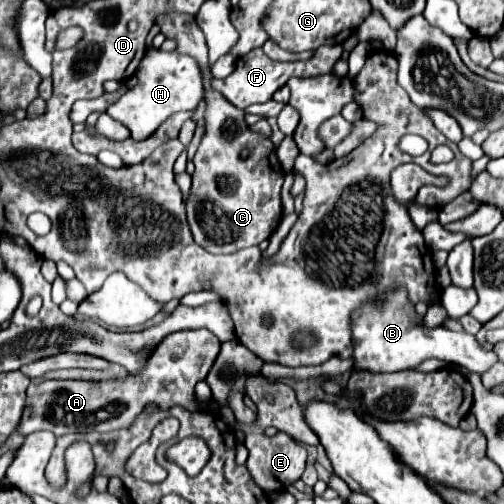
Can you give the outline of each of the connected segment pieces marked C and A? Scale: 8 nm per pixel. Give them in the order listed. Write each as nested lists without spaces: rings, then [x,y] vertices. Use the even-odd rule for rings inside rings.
[[[206,71],[204,77],[206,77],[204,79],[204,97],[208,103],[206,135],[194,155],[196,171],[192,177],[192,191],[190,191],[186,211],[188,211],[188,223],[192,229],[192,235],[198,245],[202,245],[210,253],[232,253],[232,251],[238,251],[244,247],[260,245],[280,225],[280,221],[282,221],[280,189],[282,189],[282,181],[284,181],[284,171],[282,171],[278,157],[274,157],[276,147],[272,145],[272,141],[266,135],[258,135],[258,133],[250,131],[250,127],[244,123],[244,111],[236,109],[220,93],[210,89],[210,79],[212,79],[210,71]],[[246,145],[252,151],[250,151],[248,159],[242,159],[240,151]]]
[[[208,329],[178,331],[168,335],[150,355],[146,369],[140,375],[130,375],[124,381],[44,381],[28,387],[28,399],[24,417],[18,431],[30,435],[34,431],[52,431],[56,437],[68,433],[108,433],[128,429],[134,419],[144,411],[148,403],[168,411],[172,407],[184,407],[188,411],[202,411],[194,387],[206,379],[216,355],[220,340]]]

